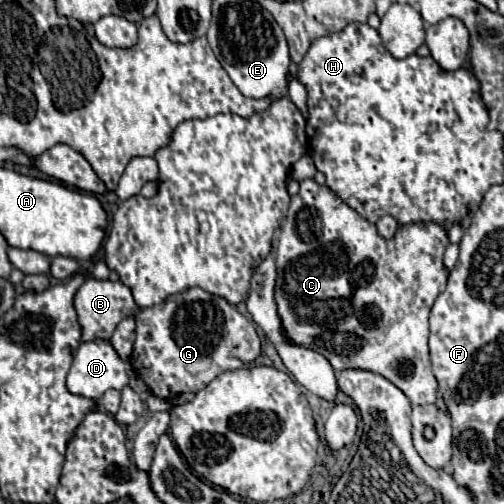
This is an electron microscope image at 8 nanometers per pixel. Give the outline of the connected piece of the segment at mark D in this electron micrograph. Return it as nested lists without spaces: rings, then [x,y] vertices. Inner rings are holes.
[[[94,340],[94,342],[82,342],[78,346],[72,368],[68,372],[66,386],[72,394],[78,394],[78,396],[84,396],[90,400],[98,400],[110,388],[122,390],[128,384],[128,378],[130,378],[130,364],[118,358],[118,354],[110,342]]]

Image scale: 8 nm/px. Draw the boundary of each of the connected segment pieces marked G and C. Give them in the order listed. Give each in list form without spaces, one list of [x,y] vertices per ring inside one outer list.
[[[188,288],[186,292],[180,292],[180,294],[174,294],[172,298],[168,298],[162,306],[150,306],[150,308],[144,308],[138,312],[136,316],[136,340],[134,340],[134,352],[132,352],[132,366],[136,370],[136,374],[146,382],[146,386],[150,388],[150,392],[158,398],[164,398],[164,400],[172,400],[172,398],[178,398],[178,394],[184,394],[184,392],[198,392],[200,388],[204,388],[206,384],[210,384],[220,372],[226,372],[226,370],[238,370],[242,366],[248,366],[252,364],[258,356],[262,354],[262,340],[254,328],[254,324],[250,320],[246,320],[226,298],[222,296],[214,296],[202,288]]]
[[[302,180],[298,194],[290,200],[276,246],[276,302],[288,338],[320,352],[334,370],[362,368],[382,374],[396,384],[414,406],[436,404],[438,382],[432,374],[428,352],[428,316],[438,294],[446,290],[448,272],[442,264],[446,244],[446,230],[432,222],[402,226],[388,242],[378,234],[376,226],[360,218],[356,210],[336,198],[326,186],[318,186],[314,180]]]

